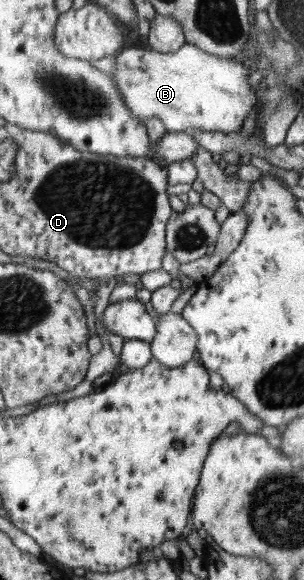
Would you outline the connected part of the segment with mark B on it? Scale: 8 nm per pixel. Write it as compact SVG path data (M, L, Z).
M185 43L172 53L162 53L141 47L129 47L115 55L115 71L113 79L119 86L119 94L123 94L123 102L131 110L138 122L146 123L149 118L159 118L166 132L191 133L191 130L203 132L223 132L223 134L241 131L249 114L259 110L261 99L257 90L249 87L249 73L253 68L246 68L243 62L233 58L216 57L197 46Z

